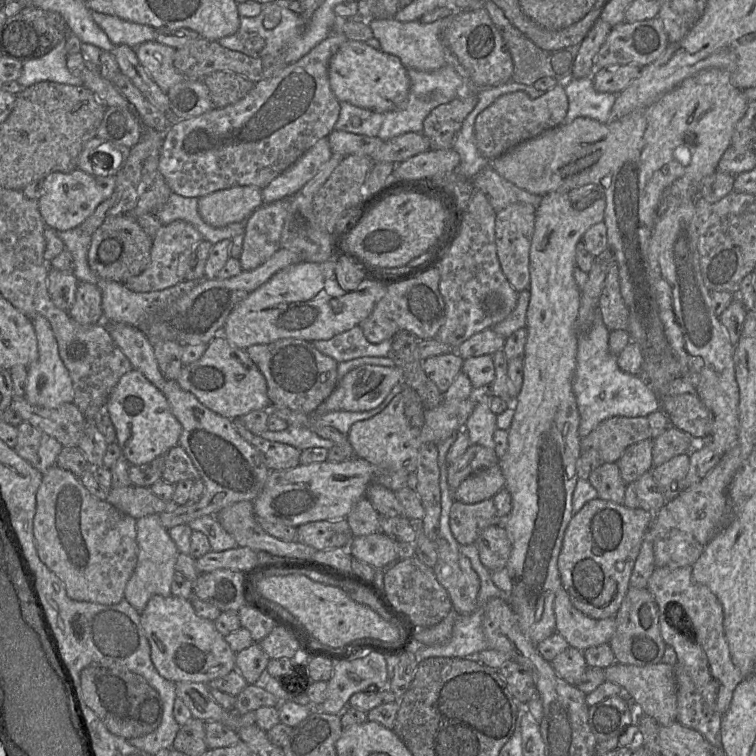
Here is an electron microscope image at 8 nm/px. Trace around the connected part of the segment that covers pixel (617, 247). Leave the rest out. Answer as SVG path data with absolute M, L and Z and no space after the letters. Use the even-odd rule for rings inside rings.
M716 68L706 69L685 79L653 104L620 119L601 123L590 118L578 117L571 123L563 123L525 140L490 160L489 166L502 177L536 195L544 196L551 192L568 193L574 188L590 183L603 188L608 244L615 255L619 268L620 291L629 312L627 332L631 342L638 344L641 350L643 362L640 376L658 396L660 390L669 382L680 378L680 364L668 345L659 317L655 279L648 260L652 228L665 190L677 180L690 181L695 189L695 197L699 197L704 179L717 171L723 153L731 146L735 126L744 116L747 105L748 100L743 90L732 84L726 72Z

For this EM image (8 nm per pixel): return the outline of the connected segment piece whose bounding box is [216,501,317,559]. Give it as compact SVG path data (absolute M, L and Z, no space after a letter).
M239 501L222 509L216 519L236 540L239 547L248 547L272 555L312 559L317 551L300 542L286 542L266 533L257 522L253 501Z

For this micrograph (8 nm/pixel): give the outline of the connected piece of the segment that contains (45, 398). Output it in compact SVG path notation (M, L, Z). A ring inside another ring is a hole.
M37 316L32 319L38 342L38 358L27 367L26 400L35 406L57 408L74 400L73 383L58 350L57 340L47 319Z

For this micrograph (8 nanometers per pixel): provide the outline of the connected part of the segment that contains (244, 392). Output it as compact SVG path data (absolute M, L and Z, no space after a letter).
M222 334L217 335L207 344L207 349L200 359L191 364L183 365L176 381L183 390L192 393L208 409L231 420L240 418L253 410L268 411L268 407L271 405L267 395L266 379L257 365L244 349L230 345Z

